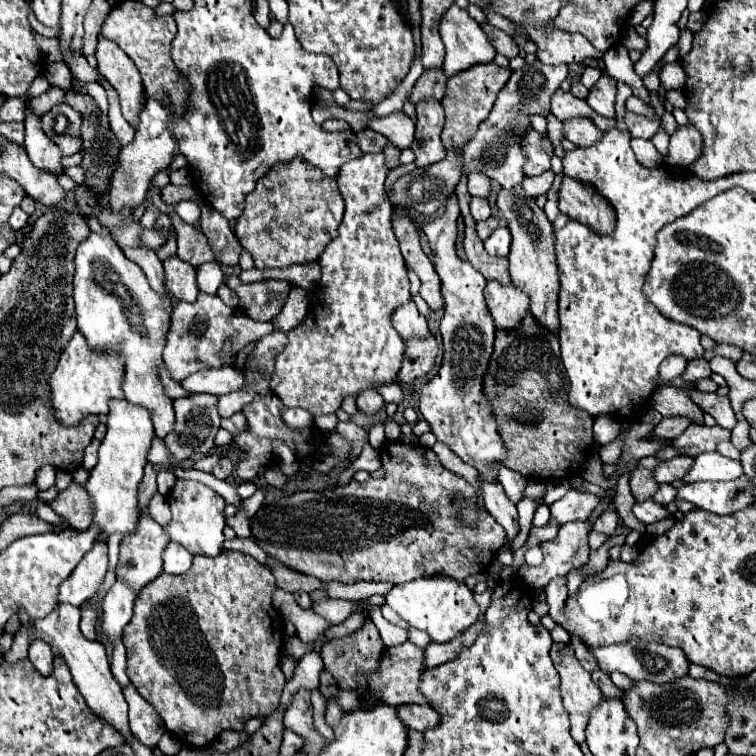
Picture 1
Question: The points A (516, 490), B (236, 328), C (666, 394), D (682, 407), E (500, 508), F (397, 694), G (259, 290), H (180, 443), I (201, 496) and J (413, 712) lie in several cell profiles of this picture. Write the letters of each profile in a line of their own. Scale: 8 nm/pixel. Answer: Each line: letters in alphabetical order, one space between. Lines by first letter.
A
B
C D
E
F
G
H
I
J

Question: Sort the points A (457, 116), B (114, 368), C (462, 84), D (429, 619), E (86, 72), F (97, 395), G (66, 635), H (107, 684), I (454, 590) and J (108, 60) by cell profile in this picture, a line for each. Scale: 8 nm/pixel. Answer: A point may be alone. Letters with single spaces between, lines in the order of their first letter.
A C
B F
D I
E
G H
J

